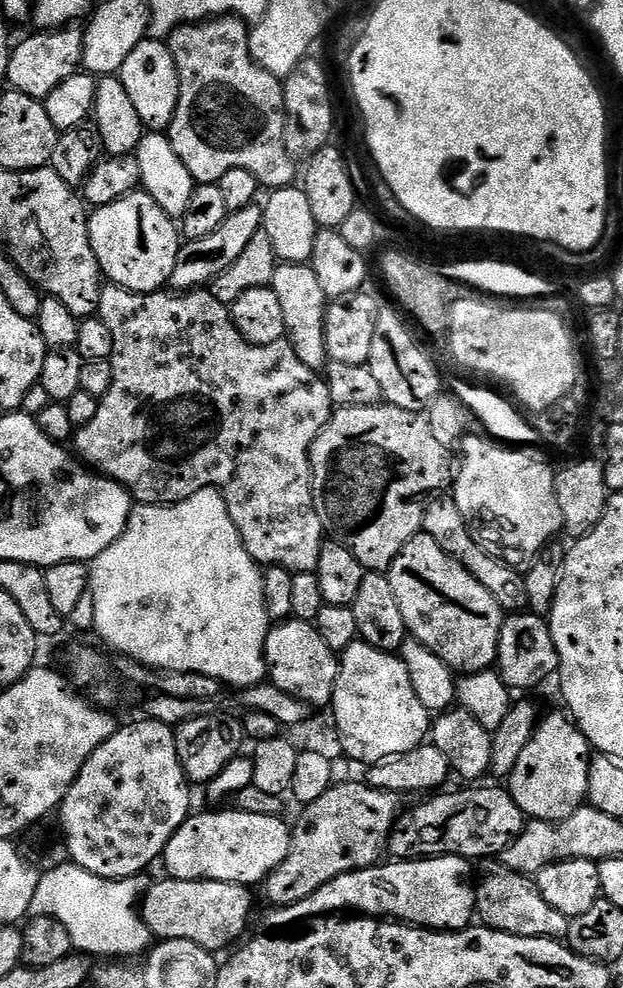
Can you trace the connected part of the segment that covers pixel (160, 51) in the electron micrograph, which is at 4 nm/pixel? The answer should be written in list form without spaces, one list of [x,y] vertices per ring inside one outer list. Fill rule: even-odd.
[[[146,38],[136,47],[134,54],[126,58],[126,62],[118,73],[122,86],[126,86],[126,94],[130,94],[130,103],[138,118],[142,118],[148,132],[163,133],[172,125],[172,119],[180,97],[180,79],[174,66],[174,58],[170,54],[164,40]]]

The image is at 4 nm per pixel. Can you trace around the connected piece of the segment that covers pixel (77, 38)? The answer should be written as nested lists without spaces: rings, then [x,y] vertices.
[[[65,26],[55,30],[36,30],[33,36],[28,36],[20,45],[15,45],[10,54],[8,67],[8,84],[15,91],[30,94],[35,100],[45,100],[50,90],[62,86],[66,78],[81,71],[84,49],[84,28],[80,26]]]

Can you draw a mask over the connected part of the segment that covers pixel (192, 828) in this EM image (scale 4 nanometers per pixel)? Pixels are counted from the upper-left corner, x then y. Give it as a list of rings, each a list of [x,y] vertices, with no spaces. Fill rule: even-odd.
[[[235,810],[228,812],[200,812],[188,817],[170,838],[162,855],[162,863],[169,877],[188,880],[213,880],[214,882],[259,885],[286,858],[292,841],[292,828],[280,821],[279,815],[246,814]]]

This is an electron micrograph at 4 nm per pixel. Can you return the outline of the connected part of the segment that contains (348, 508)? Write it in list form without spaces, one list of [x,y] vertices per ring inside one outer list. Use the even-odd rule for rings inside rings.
[[[381,402],[379,404],[371,404],[370,406],[354,406],[353,408],[337,407],[333,411],[332,416],[326,422],[326,426],[318,434],[318,438],[314,438],[312,443],[312,503],[311,507],[316,508],[316,512],[320,515],[320,524],[329,532],[331,539],[335,543],[346,546],[346,550],[350,550],[350,554],[354,554],[354,558],[358,558],[360,565],[368,572],[387,573],[394,561],[398,558],[398,554],[406,546],[406,542],[410,542],[410,538],[417,536],[424,527],[424,508],[428,501],[433,499],[441,491],[440,488],[444,483],[451,481],[454,476],[454,464],[448,461],[449,445],[438,439],[434,434],[434,430],[430,430],[430,422],[427,415],[419,412],[411,412],[410,410],[402,410],[395,408],[392,404]]]

